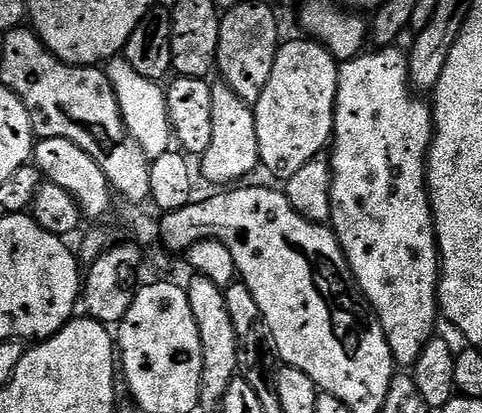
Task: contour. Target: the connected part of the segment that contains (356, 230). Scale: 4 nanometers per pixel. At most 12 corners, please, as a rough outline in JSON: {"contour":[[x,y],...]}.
{"contour":[[408,54],[340,66],[332,220],[390,352],[438,319],[434,110]]}

